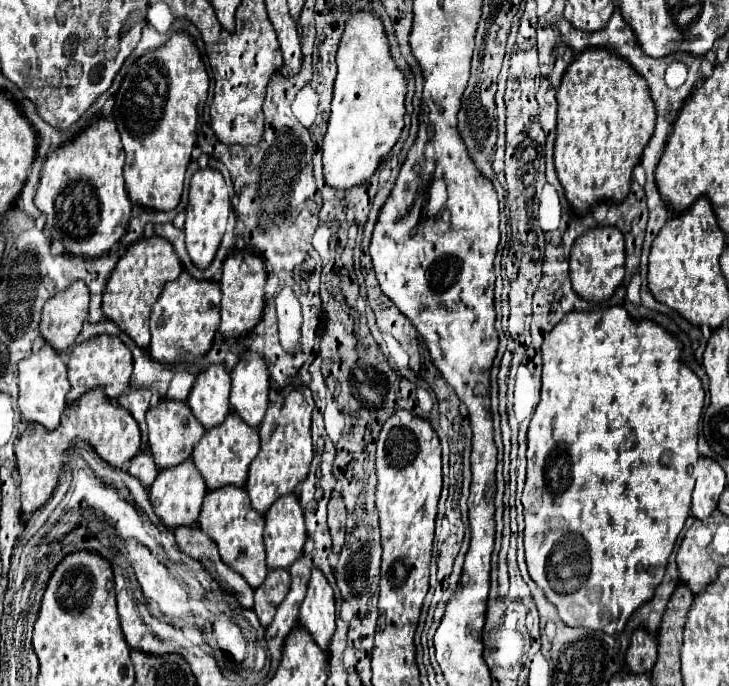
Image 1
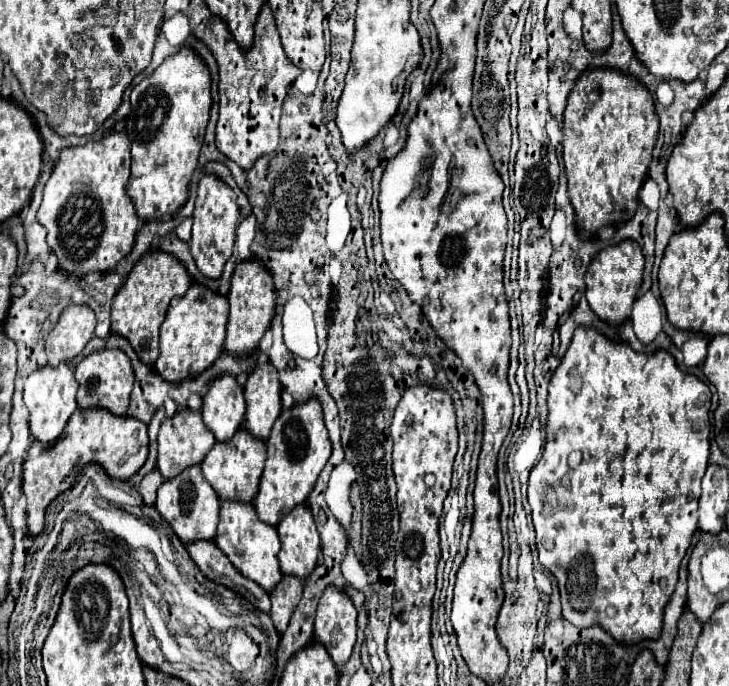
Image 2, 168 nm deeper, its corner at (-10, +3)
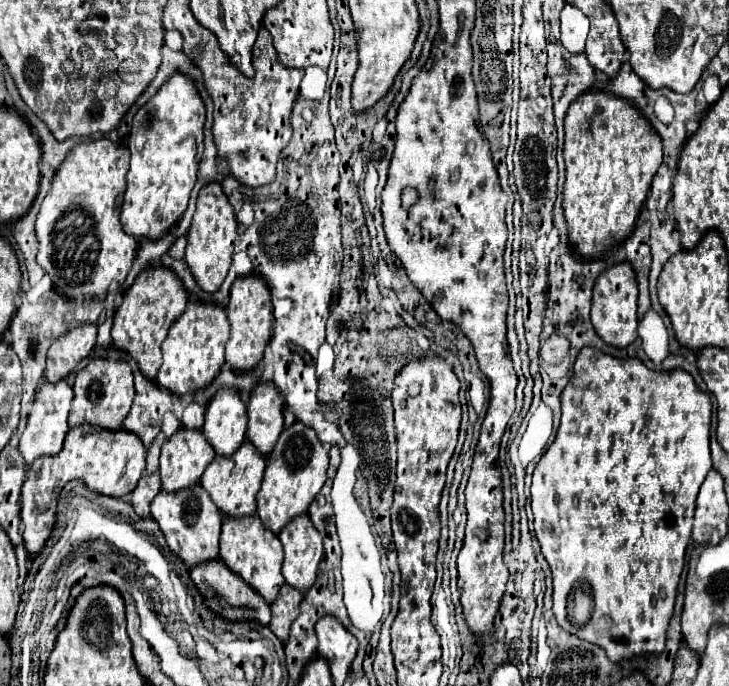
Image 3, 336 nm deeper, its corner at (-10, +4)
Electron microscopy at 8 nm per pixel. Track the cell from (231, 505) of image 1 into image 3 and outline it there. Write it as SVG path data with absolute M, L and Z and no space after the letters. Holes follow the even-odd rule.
M224 516L222 520L222 536L220 536L220 558L240 574L268 604L272 604L284 584L284 576L280 572L282 566L282 542L278 536L264 528L258 516Z

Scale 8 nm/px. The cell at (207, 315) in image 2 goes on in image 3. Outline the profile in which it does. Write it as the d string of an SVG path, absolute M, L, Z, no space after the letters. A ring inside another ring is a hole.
M188 302L186 310L168 330L162 344L162 366L158 370L158 384L174 394L188 394L204 388L214 380L224 364L224 346L230 334L226 310L218 304Z

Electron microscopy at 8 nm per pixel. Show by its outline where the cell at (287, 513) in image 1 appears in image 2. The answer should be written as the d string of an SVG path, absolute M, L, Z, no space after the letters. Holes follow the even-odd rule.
M306 505L294 507L278 525L282 541L280 549L280 571L292 577L308 577L316 567L320 551L320 537L316 531L314 517Z

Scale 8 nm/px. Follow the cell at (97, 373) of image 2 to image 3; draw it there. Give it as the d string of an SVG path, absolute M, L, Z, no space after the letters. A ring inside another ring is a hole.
M90 358L88 364L74 378L74 404L70 410L68 424L74 428L78 424L94 424L110 430L118 430L126 418L134 400L132 370L126 360L112 358Z

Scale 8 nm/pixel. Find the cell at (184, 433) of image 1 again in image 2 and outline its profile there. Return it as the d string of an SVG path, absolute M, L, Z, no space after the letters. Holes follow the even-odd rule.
M178 409L178 413L172 419L164 419L160 433L158 433L158 463L156 469L162 473L164 479L174 479L184 469L192 465L200 465L208 453L210 447L214 447L214 435L204 425L200 411L192 409Z

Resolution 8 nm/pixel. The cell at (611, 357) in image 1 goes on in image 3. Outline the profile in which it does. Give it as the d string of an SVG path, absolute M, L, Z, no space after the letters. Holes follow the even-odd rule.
M582 348L576 356L572 378L562 390L562 418L560 428L550 444L550 448L542 454L540 462L532 474L532 512L534 512L534 532L540 542L542 554L550 564L552 578L554 578L554 616L558 624L568 630L570 634L598 644L600 648L610 654L610 660L620 662L624 658L640 656L640 654L658 654L664 648L666 628L670 616L674 612L674 596L678 588L678 580L684 568L684 554L692 534L692 520L694 520L694 504L698 498L698 490L702 480L712 468L710 460L710 416L712 416L712 402L708 394L702 394L692 376L684 370L670 370L670 372L656 372L644 366L640 358L614 358L596 348Z

